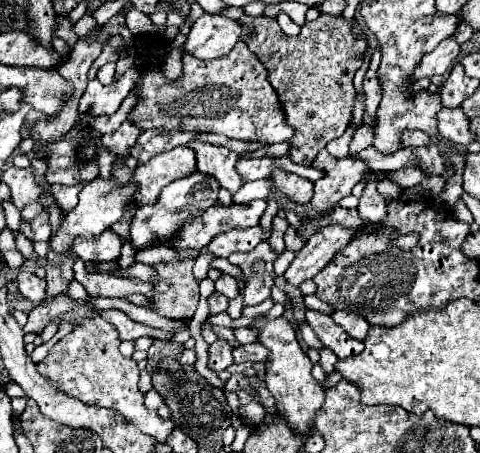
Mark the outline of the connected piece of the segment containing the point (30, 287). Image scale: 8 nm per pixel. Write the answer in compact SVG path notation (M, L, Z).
M29 270L19 272L17 284L19 284L21 296L27 298L27 300L31 300L31 302L35 302L35 304L39 304L39 302L43 302L43 300L47 298L47 290L45 290L45 284L47 284L47 282L45 282L43 278L37 278L37 276L35 276L33 272L29 272Z

